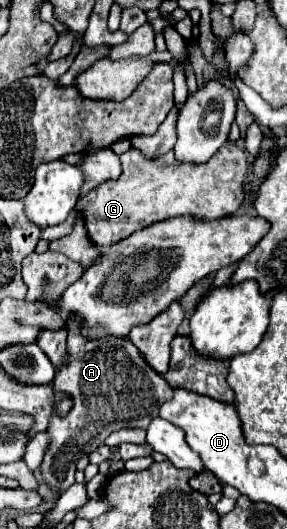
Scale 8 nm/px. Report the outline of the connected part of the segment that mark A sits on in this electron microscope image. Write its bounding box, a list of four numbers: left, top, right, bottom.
[42,326,172,490]

